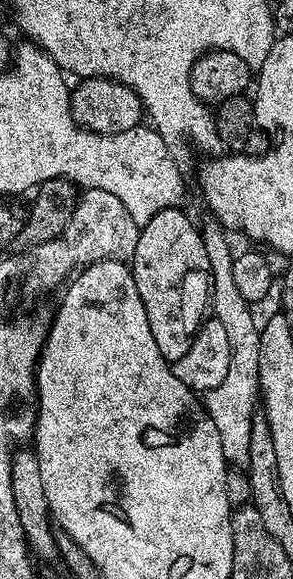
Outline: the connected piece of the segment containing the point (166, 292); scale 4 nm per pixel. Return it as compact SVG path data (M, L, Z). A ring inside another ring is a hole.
M182 207L166 208L153 214L153 218L140 227L137 250L133 250L129 261L133 282L137 282L137 294L141 294L141 302L145 302L145 314L149 314L149 330L153 330L157 350L161 350L168 362L185 358L189 346L193 346L195 333L203 325L211 298L211 267L209 254L205 254L203 233L200 225L194 224L183 211Z

